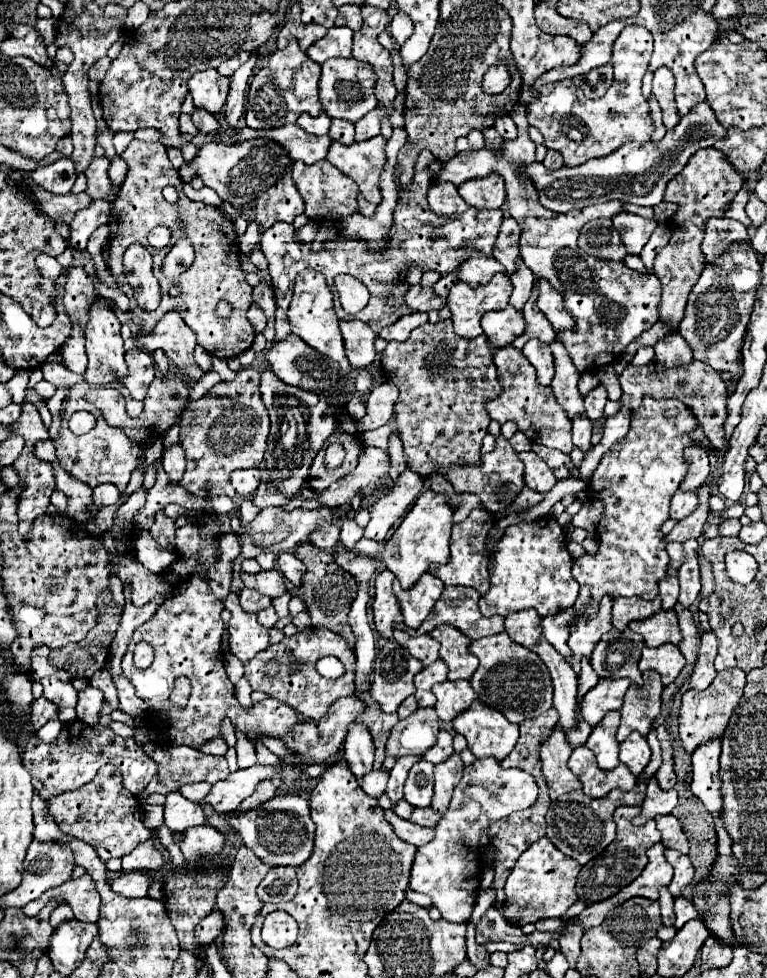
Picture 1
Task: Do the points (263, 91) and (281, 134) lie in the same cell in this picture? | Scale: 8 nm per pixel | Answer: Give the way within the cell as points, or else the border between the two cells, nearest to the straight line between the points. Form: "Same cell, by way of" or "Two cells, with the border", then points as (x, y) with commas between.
Two cells, with the border (243, 125), (250, 127), (250, 129), (267, 131), (273, 128), (284, 127), (284, 125), (297, 124)

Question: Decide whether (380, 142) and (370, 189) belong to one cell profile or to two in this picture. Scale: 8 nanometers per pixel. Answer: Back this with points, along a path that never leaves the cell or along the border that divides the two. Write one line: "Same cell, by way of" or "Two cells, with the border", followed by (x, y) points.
Same cell, by way of (379, 166)

